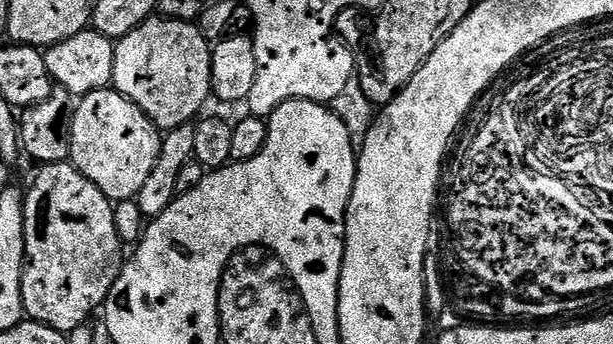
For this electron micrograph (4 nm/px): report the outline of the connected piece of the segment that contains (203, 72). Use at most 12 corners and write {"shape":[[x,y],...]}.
{"shape":[[151,16],[117,39],[113,89],[159,131],[212,98],[211,43]]}

